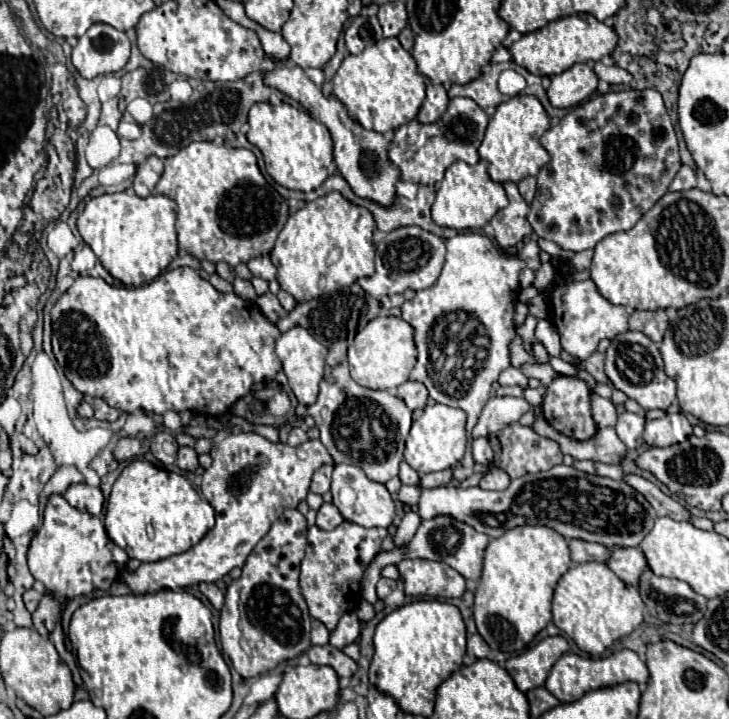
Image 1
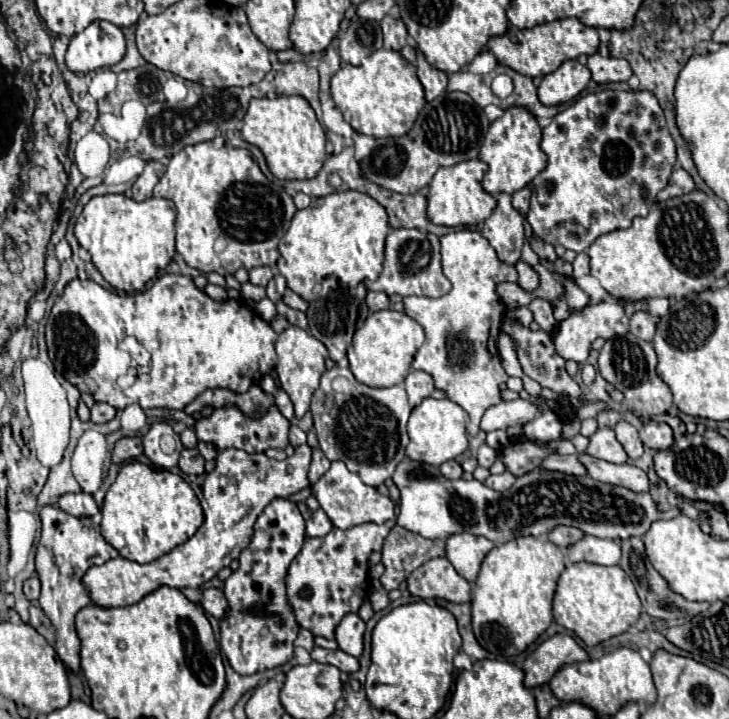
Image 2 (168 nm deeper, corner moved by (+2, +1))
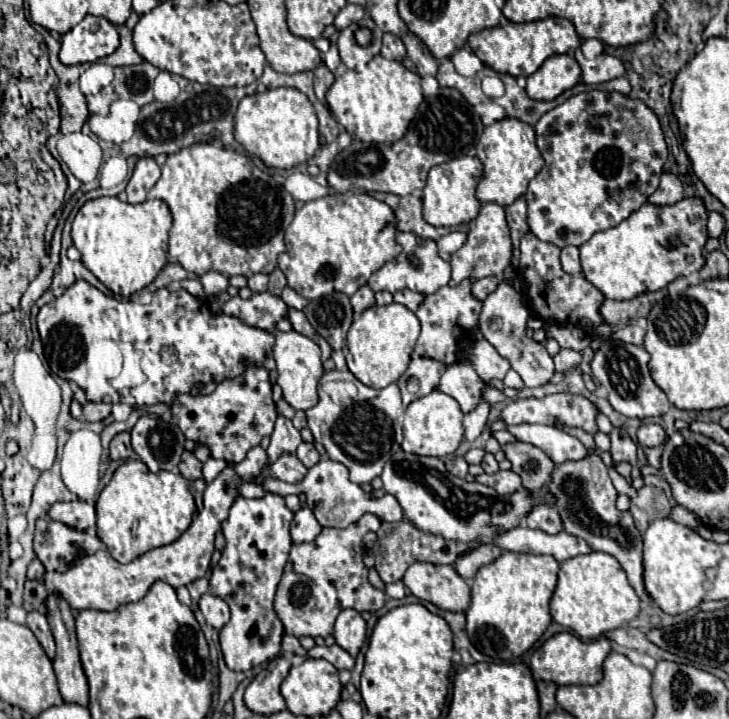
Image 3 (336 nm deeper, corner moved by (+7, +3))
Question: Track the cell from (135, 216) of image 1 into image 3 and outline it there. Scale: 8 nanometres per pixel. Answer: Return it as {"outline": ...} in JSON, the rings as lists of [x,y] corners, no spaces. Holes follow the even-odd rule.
{"outline":[[[98,197],[86,201],[74,217],[72,223],[72,241],[76,249],[82,253],[82,263],[116,295],[130,297],[142,287],[150,285],[160,269],[166,265],[168,255],[168,231],[172,227],[172,215],[164,201],[144,201],[138,205],[124,203],[118,197]]]}

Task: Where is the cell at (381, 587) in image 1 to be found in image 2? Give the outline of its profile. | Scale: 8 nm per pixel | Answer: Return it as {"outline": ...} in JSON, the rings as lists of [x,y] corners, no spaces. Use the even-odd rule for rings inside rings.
{"outline":[[[395,525],[383,543],[381,555],[381,563],[385,565],[381,583],[387,591],[391,591],[397,589],[413,569],[429,559],[445,555],[445,543],[425,541],[425,537],[417,537],[417,533],[405,533],[405,529]]]}

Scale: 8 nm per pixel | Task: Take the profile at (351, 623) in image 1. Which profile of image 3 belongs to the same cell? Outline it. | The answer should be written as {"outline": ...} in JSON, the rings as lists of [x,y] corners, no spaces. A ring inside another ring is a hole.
{"outline":[[[354,609],[340,611],[334,625],[334,639],[342,649],[356,657],[366,639],[366,621],[362,619],[362,615]]]}

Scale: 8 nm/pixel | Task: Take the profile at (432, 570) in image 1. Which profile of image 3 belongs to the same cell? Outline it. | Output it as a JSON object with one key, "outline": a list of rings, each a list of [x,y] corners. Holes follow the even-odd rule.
{"outline":[[[412,563],[404,573],[404,585],[422,601],[430,601],[446,611],[466,611],[470,587],[452,565]]]}

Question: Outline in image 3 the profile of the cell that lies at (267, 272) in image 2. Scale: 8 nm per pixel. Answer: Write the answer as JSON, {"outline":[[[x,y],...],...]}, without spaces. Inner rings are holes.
{"outline":[[[256,273],[256,275],[248,277],[248,287],[250,287],[254,293],[266,291],[266,285],[268,285],[268,275],[266,275],[266,273]]]}

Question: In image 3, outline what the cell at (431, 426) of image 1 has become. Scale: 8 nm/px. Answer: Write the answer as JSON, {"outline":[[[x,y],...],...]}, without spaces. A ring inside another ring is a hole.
{"outline":[[[434,389],[432,393],[412,401],[406,407],[404,413],[404,441],[402,441],[402,449],[414,455],[430,455],[430,457],[446,457],[452,455],[462,437],[464,437],[464,427],[462,427],[462,409],[458,405],[456,399],[452,399],[450,395],[442,393],[440,389]]]}

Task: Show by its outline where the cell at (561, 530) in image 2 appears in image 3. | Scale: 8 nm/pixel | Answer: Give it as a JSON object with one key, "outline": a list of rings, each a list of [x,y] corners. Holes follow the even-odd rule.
{"outline":[[[538,505],[530,511],[528,519],[526,519],[526,525],[530,529],[540,529],[544,533],[550,533],[550,535],[556,535],[560,531],[564,531],[564,525],[560,523],[560,515],[554,507],[550,505]]]}

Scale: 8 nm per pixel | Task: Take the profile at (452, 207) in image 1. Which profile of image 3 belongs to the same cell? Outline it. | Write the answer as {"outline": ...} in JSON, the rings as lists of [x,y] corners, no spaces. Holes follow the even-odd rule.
{"outline":[[[458,157],[448,163],[432,167],[424,187],[424,219],[434,227],[452,227],[460,223],[470,223],[480,211],[480,201],[476,199],[476,185],[482,177],[482,163],[478,157]]]}

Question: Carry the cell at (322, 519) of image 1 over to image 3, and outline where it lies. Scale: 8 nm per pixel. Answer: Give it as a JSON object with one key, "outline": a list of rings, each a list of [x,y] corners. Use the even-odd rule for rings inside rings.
{"outline":[[[302,507],[300,511],[294,513],[290,531],[292,531],[294,543],[306,543],[306,541],[314,541],[318,537],[318,533],[322,531],[322,527],[316,521],[316,517],[312,515],[312,511],[308,507]]]}

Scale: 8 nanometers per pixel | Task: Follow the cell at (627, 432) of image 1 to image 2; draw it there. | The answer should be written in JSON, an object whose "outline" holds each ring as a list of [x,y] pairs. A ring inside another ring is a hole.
{"outline":[[[619,421],[619,423],[615,425],[615,437],[617,437],[617,441],[623,445],[625,453],[629,455],[629,459],[639,459],[639,457],[643,455],[643,443],[641,443],[641,439],[639,439],[637,429],[635,429],[631,423]]]}

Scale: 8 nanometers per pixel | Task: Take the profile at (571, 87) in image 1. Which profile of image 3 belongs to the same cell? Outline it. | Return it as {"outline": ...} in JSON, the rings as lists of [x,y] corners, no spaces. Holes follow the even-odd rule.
{"outline":[[[552,55],[528,77],[526,93],[530,99],[552,101],[580,81],[580,65],[572,55]]]}

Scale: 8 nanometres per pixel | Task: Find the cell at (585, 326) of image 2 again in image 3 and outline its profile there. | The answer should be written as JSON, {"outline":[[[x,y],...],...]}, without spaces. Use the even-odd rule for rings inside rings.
{"outline":[[[560,349],[556,355],[554,355],[554,365],[556,365],[556,371],[568,371],[572,367],[578,367],[582,361],[582,353],[580,351],[574,351],[574,349]]]}

